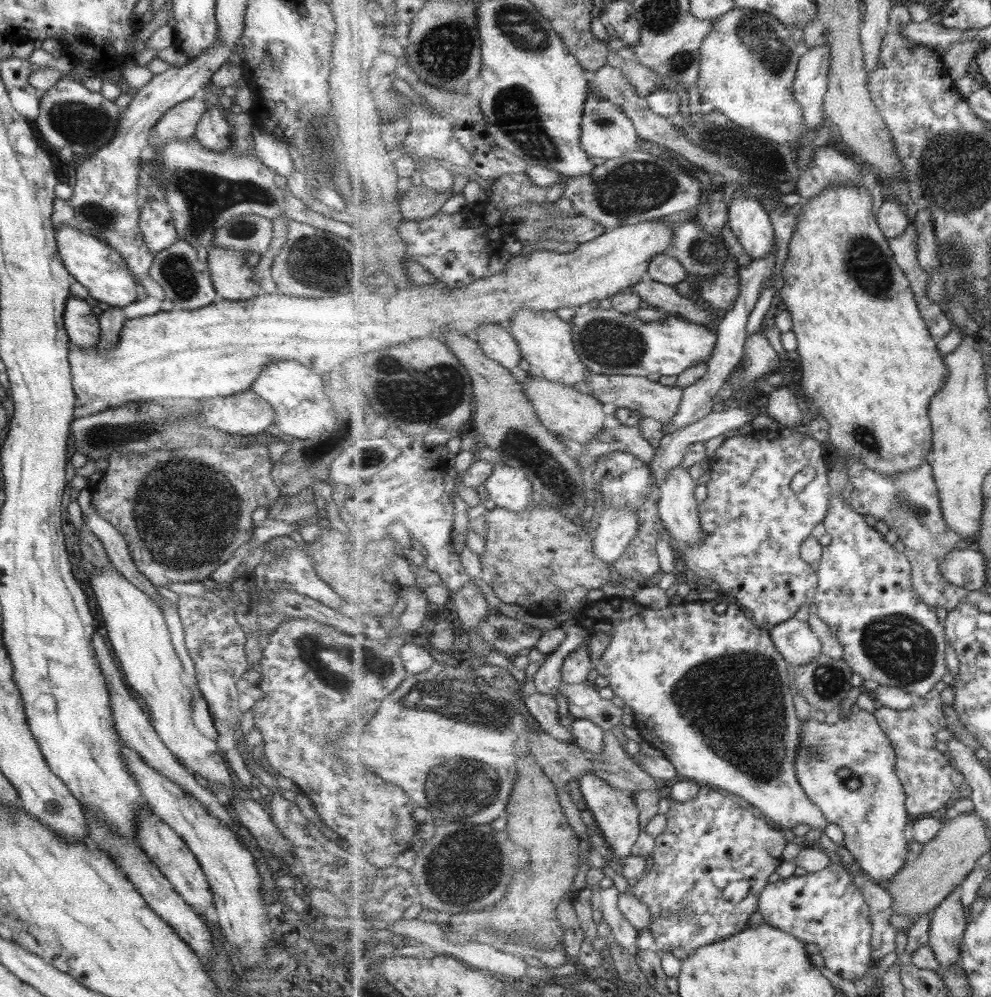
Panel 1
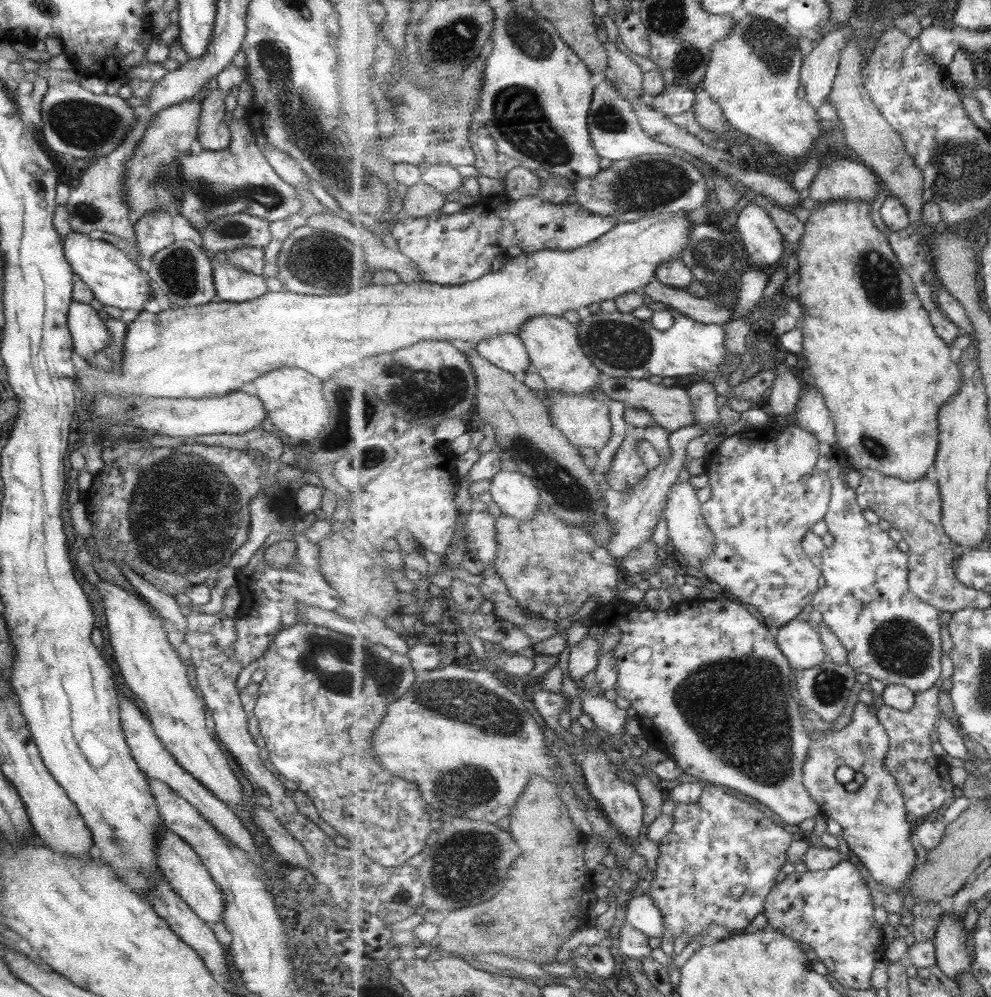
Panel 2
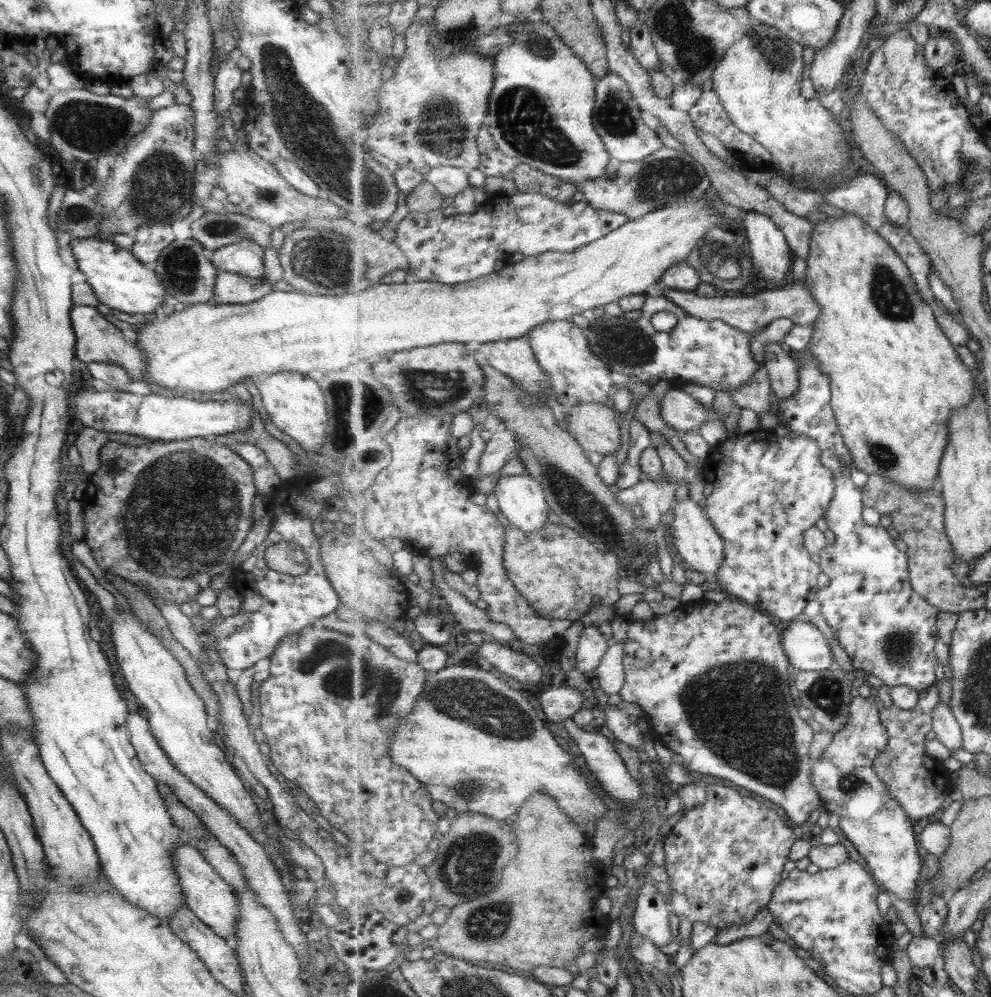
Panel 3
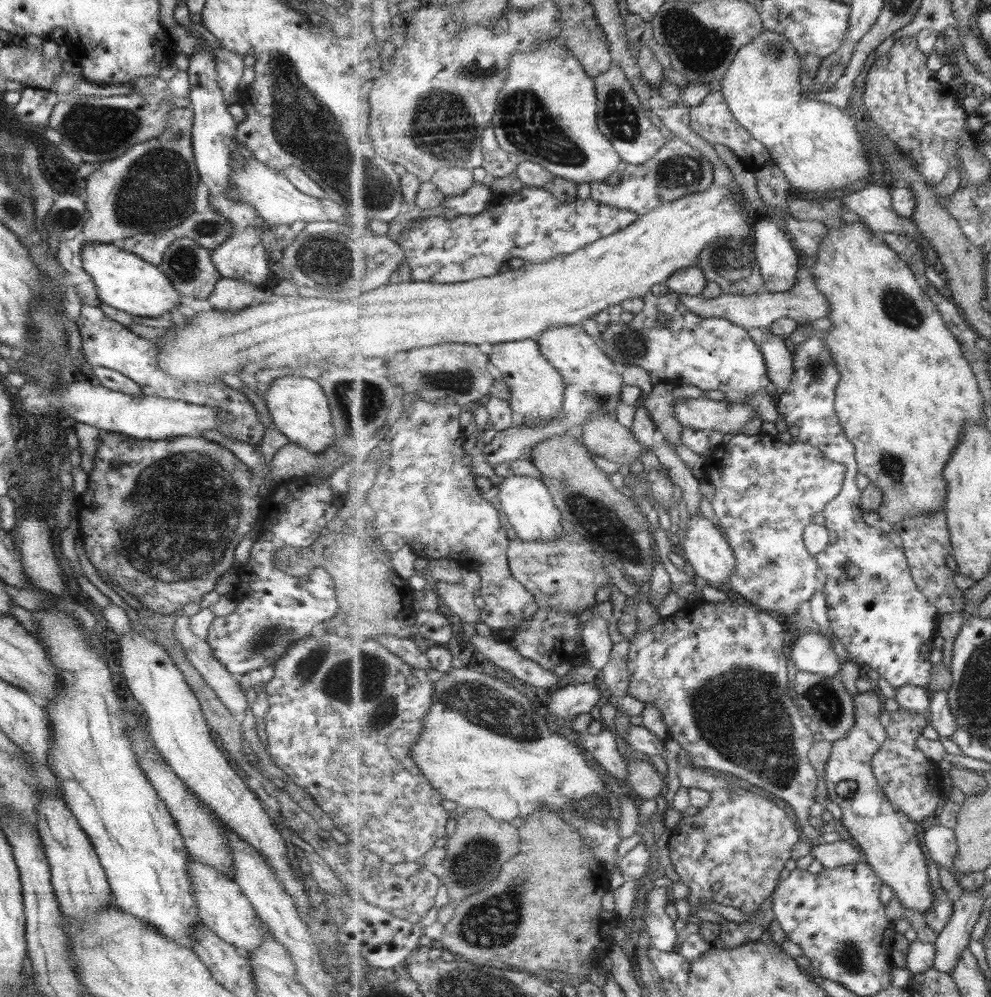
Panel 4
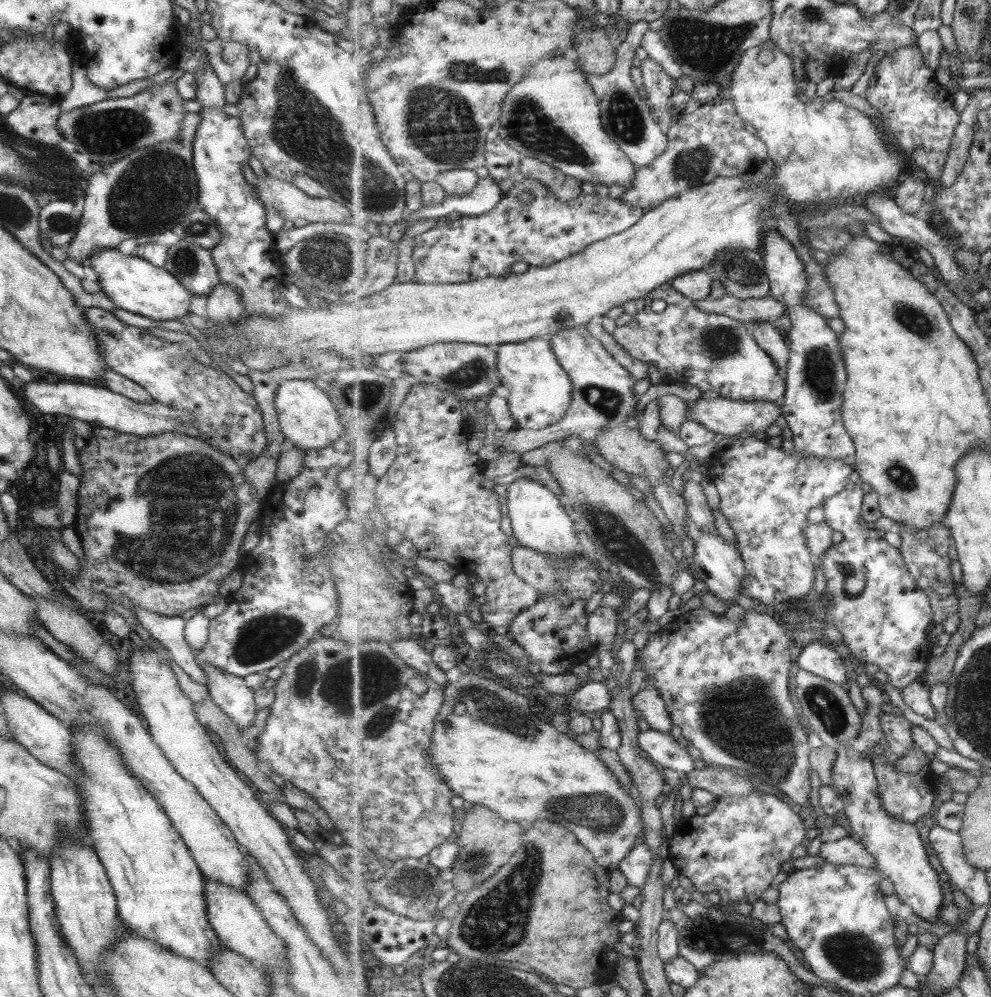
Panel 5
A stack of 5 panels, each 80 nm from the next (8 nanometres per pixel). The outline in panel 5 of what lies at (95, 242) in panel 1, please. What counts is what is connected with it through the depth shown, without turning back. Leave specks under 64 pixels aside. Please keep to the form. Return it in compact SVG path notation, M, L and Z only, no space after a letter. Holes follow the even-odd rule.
M100 248L86 261L97 274L100 291L113 302L115 308L139 314L151 320L171 320L186 316L189 311L189 294L184 286L163 267L157 268L138 256L119 253L117 248Z

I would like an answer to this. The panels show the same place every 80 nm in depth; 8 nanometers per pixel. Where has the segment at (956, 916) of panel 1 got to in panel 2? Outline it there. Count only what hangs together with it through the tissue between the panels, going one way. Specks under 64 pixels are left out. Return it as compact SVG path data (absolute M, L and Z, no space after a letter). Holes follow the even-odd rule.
M947 912L937 928L934 945L941 971L953 980L962 972L969 972L972 960L971 933L965 931L963 924L951 918Z

